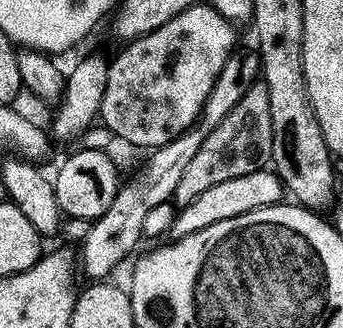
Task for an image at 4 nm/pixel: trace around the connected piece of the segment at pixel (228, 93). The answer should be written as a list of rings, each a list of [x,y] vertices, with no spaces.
[[[235,49],[230,59],[220,68],[220,76],[216,76],[216,84],[204,104],[202,113],[197,122],[190,126],[180,136],[176,136],[171,142],[165,142],[163,146],[153,147],[149,151],[150,159],[146,167],[135,178],[130,178],[119,185],[116,192],[116,200],[112,200],[108,212],[104,216],[91,221],[91,231],[86,239],[80,243],[80,266],[86,269],[87,279],[102,280],[114,270],[117,262],[122,262],[138,246],[142,233],[146,230],[146,221],[150,213],[157,206],[169,203],[174,196],[176,184],[180,184],[180,176],[184,176],[184,168],[192,164],[192,156],[200,152],[200,144],[204,144],[204,136],[212,132],[212,128],[223,125],[233,115],[236,104],[259,81],[262,73],[262,62],[257,49]]]

